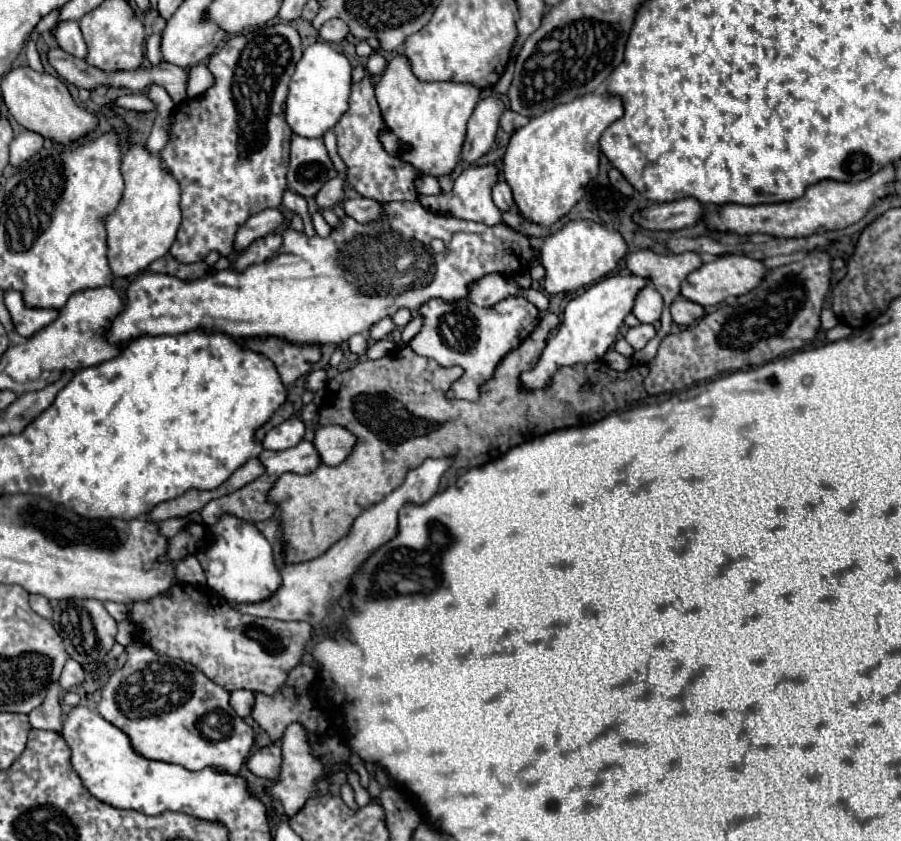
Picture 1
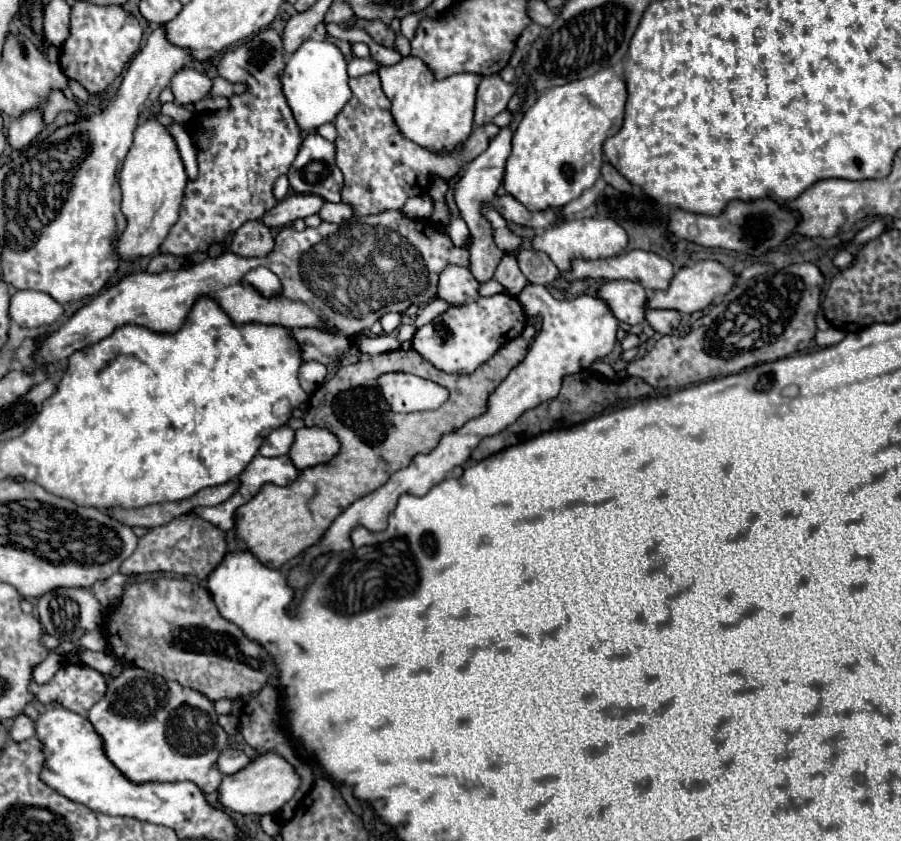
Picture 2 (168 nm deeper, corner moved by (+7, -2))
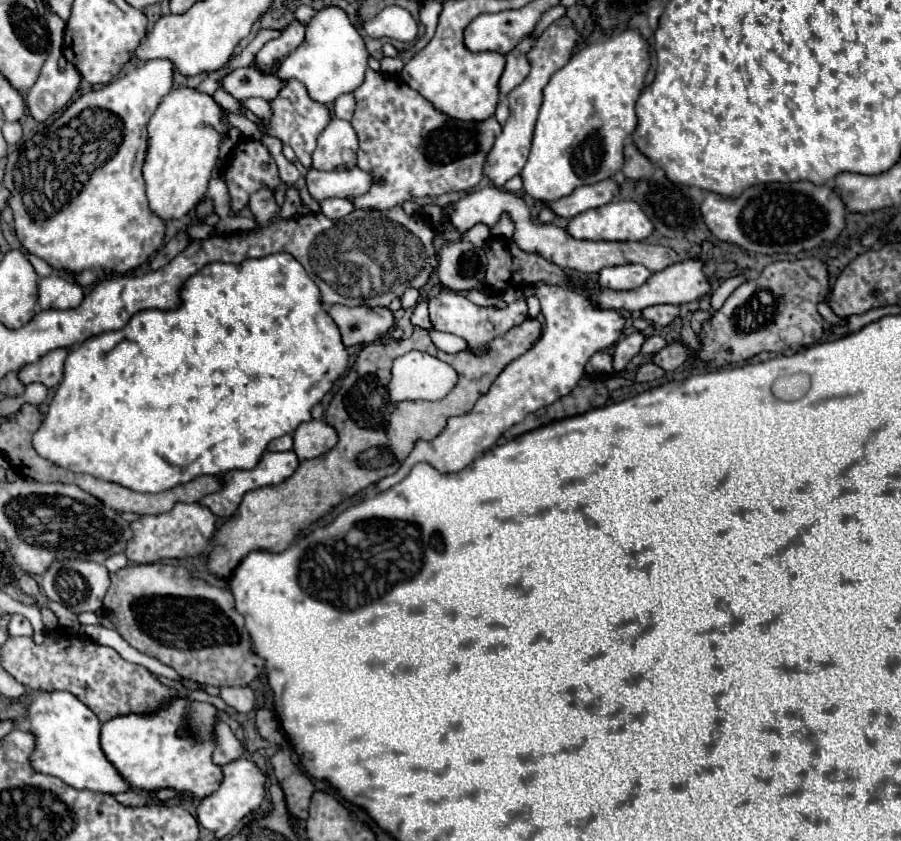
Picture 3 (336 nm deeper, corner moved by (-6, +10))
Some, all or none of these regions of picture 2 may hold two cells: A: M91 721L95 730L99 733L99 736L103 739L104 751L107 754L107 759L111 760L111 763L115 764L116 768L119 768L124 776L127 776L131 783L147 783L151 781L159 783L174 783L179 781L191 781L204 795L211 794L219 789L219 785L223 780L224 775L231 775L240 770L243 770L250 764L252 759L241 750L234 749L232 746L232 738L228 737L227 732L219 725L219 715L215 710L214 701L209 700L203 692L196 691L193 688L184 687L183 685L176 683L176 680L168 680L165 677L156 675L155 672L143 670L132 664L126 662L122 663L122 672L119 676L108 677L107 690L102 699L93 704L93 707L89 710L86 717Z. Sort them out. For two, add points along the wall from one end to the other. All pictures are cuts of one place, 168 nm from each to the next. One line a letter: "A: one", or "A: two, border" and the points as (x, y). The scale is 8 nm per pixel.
A: two, border (231, 744), (216, 759), (216, 766), (223, 775)

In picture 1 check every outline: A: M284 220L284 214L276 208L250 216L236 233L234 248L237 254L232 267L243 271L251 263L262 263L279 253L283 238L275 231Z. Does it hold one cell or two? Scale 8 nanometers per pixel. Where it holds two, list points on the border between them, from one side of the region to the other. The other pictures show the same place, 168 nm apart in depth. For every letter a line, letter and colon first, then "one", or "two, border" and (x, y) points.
A: two, border (274, 233), (269, 232), (255, 238), (237, 253)

